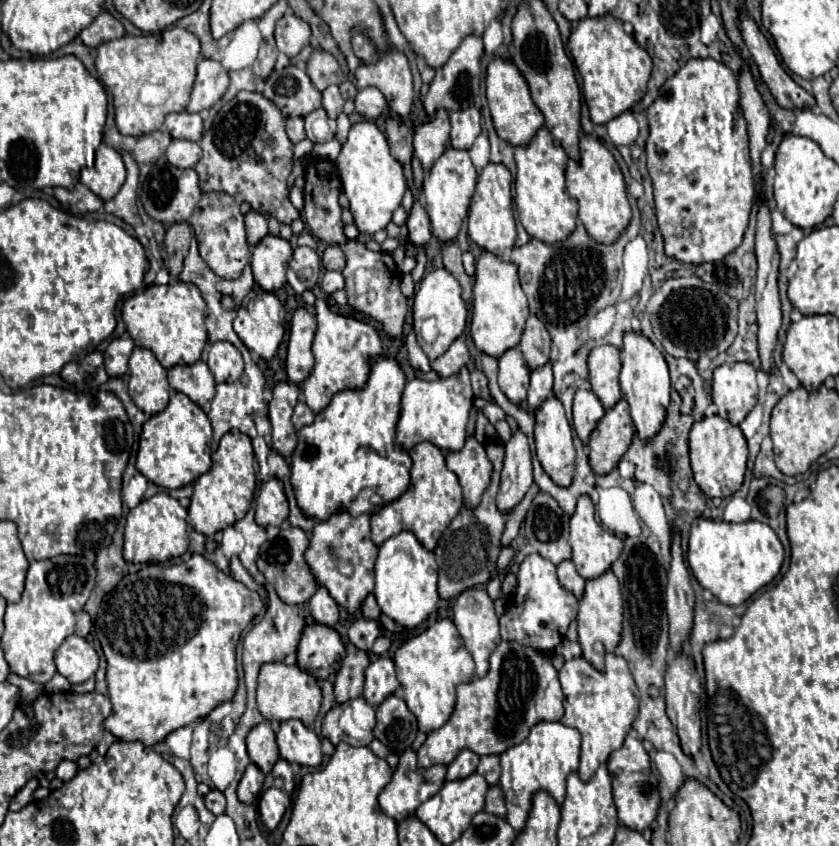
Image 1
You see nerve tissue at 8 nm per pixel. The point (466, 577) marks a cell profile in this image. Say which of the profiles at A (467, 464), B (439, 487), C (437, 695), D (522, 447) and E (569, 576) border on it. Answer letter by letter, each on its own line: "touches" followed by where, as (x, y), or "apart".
A: touches (489, 480)
B: touches (445, 528)
C: apart
D: touches (499, 482)
E: apart

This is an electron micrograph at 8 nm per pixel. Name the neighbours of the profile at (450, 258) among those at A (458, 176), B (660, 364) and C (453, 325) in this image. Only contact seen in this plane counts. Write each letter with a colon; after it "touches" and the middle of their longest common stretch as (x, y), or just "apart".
A: touches (449, 242)
B: apart
C: touches (459, 284)

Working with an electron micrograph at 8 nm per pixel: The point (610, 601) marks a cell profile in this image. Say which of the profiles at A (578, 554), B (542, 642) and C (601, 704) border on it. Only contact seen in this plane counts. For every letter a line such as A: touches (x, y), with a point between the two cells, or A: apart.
A: touches (598, 576)
B: touches (576, 610)
C: touches (593, 665)

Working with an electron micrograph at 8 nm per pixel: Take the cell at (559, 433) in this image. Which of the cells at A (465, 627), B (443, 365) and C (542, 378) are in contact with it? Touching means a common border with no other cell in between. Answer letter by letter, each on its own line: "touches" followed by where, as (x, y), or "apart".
A: apart
B: apart
C: touches (542, 403)

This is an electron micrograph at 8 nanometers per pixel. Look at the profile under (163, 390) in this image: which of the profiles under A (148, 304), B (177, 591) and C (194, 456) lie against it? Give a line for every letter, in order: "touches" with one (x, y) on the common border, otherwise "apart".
A: touches (153, 355)
B: apart
C: touches (165, 406)

